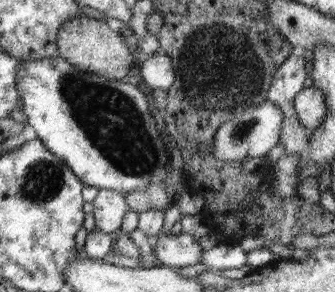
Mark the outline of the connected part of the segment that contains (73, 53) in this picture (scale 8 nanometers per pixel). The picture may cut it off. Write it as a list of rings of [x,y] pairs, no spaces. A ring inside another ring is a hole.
[[[87,16],[77,17],[63,25],[58,34],[58,56],[65,58],[71,65],[112,80],[126,79],[127,71],[133,65],[133,55],[123,45],[123,37],[117,31],[111,31],[107,23]]]

